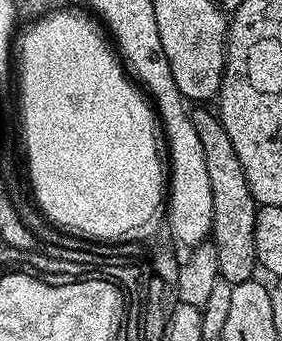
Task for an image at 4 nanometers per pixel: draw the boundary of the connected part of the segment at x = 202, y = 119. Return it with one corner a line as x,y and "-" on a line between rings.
207,107
191,109
193,127
197,127
197,135
205,147
205,167
209,167
209,187
213,187
213,223
210,240
217,247
217,263
219,275
230,285
240,285
252,280
257,273
255,248
253,247
253,227
257,202
249,191
249,183
245,179
245,171
241,171
241,159
237,159
237,151
233,151
233,143
229,143
229,135
225,135
225,127
218,116

